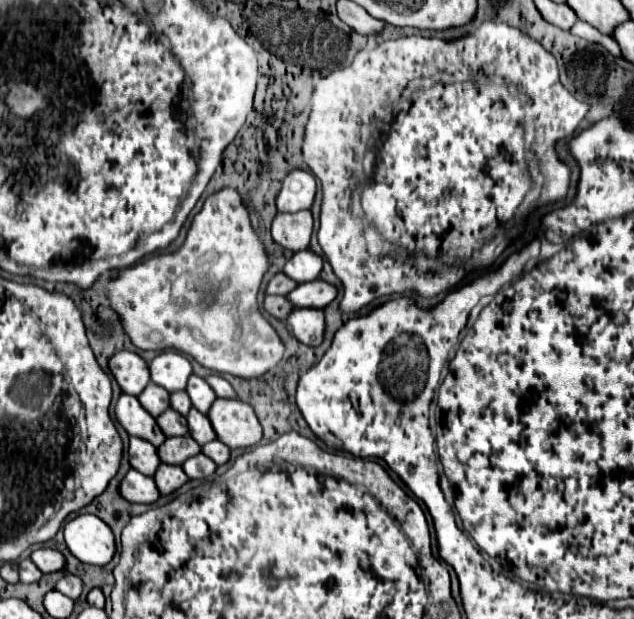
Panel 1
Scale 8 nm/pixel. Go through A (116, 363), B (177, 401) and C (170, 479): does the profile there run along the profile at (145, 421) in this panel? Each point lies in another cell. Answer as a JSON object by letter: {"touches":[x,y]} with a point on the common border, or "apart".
{"A":{"touches":[130,395]},"B":"apart","C":"apart"}

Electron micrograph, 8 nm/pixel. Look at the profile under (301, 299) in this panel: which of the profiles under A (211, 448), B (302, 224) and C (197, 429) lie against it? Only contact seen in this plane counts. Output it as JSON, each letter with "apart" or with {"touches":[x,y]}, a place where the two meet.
{"A":"apart","B":"apart","C":"apart"}

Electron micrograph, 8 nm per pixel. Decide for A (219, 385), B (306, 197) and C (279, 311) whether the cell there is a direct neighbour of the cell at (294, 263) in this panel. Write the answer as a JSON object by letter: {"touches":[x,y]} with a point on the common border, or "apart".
{"A":"apart","B":"apart","C":"apart"}

